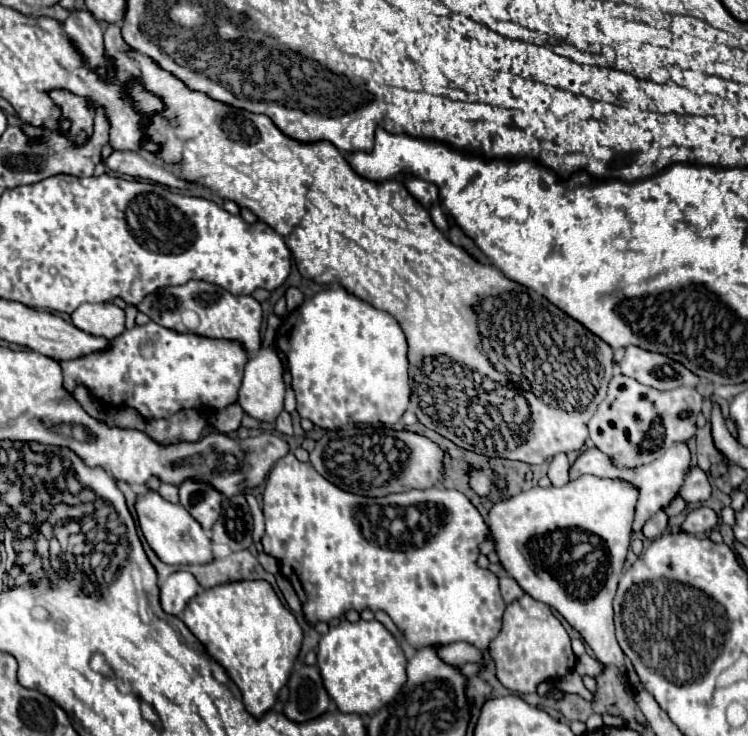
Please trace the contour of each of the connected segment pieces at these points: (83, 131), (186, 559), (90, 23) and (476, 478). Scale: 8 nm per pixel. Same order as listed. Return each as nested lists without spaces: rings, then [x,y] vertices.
[[[51,89],[49,97],[61,113],[59,123],[63,121],[71,123],[67,131],[59,127],[55,129],[55,133],[67,137],[77,147],[85,145],[85,141],[89,141],[89,137],[93,135],[93,119],[95,119],[93,101],[89,101],[89,97],[77,97],[75,93],[69,93],[67,89]]]
[[[147,489],[141,497],[137,497],[135,513],[137,513],[139,527],[143,531],[143,537],[147,539],[149,547],[157,553],[157,557],[163,563],[195,565],[195,563],[211,561],[211,541],[203,533],[201,525],[181,505],[169,503],[157,491]]]
[[[71,11],[67,21],[63,23],[63,29],[73,47],[77,49],[77,53],[81,53],[85,67],[97,73],[101,79],[107,79],[115,65],[113,59],[105,53],[101,23],[87,11]]]
[[[473,471],[471,473],[471,485],[473,489],[479,493],[479,495],[487,495],[491,491],[491,477],[493,473],[491,471]]]

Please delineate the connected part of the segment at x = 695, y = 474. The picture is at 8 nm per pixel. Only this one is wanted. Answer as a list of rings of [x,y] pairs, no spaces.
[[[691,467],[691,471],[687,473],[685,483],[683,483],[679,495],[681,495],[687,503],[691,503],[691,505],[705,501],[705,499],[711,495],[711,485],[709,485],[707,473],[701,471],[701,467]]]

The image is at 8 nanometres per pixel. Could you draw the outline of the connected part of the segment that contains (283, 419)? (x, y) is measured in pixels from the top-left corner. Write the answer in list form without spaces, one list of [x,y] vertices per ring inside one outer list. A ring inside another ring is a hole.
[[[283,410],[276,420],[276,430],[283,435],[293,435],[293,425],[290,414]]]

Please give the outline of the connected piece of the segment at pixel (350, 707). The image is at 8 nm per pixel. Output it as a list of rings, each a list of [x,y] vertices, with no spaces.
[[[341,621],[339,625],[331,627],[327,635],[321,637],[319,649],[317,649],[317,667],[321,669],[321,679],[325,681],[325,689],[329,697],[335,701],[337,709],[341,713],[357,713],[357,715],[369,715],[385,707],[403,687],[405,683],[405,667],[407,659],[403,655],[401,645],[397,639],[379,623],[379,621]]]

